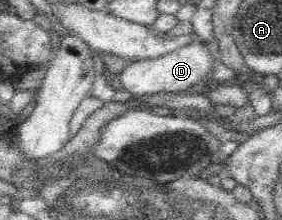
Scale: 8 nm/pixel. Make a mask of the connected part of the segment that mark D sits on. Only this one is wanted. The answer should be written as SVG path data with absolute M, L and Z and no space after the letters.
M193 41L161 57L139 60L127 65L120 73L116 88L132 93L133 96L154 95L159 92L171 92L172 94L192 92L209 79L211 60L212 57L204 48L202 41Z

